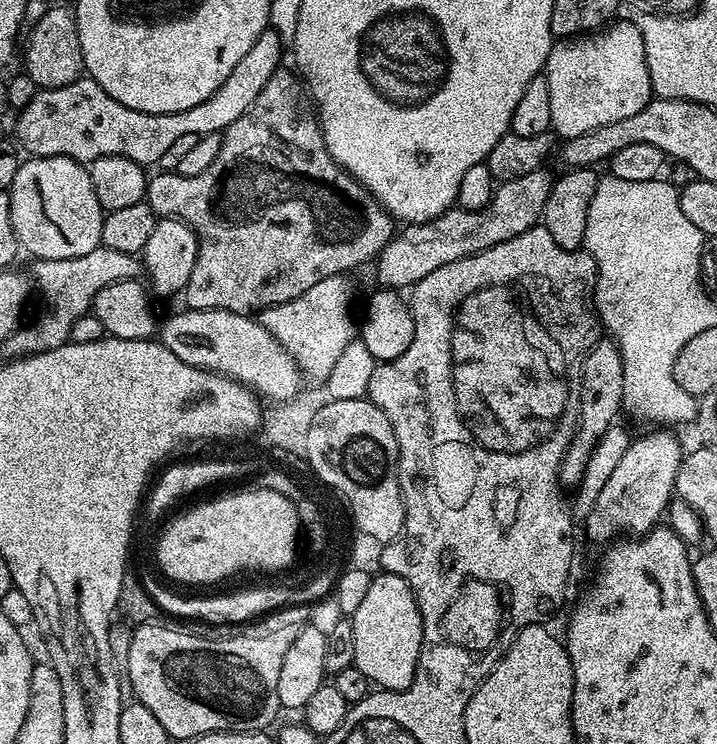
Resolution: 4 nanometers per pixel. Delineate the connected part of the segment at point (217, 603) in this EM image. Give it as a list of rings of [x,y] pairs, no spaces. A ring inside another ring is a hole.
[[[328,565],[321,569],[310,582],[304,586],[296,586],[290,588],[288,586],[262,586],[260,588],[250,588],[232,594],[224,594],[222,596],[208,596],[206,598],[194,598],[192,596],[184,596],[179,591],[171,590],[165,586],[165,583],[155,574],[142,574],[140,581],[143,588],[151,596],[151,600],[157,604],[163,613],[170,613],[180,618],[194,618],[202,622],[210,624],[232,624],[234,622],[244,622],[256,616],[260,616],[266,612],[270,612],[276,608],[280,608],[287,603],[290,604],[306,604],[314,600],[318,600],[328,595],[336,586],[340,575],[339,569],[334,568],[335,565]]]

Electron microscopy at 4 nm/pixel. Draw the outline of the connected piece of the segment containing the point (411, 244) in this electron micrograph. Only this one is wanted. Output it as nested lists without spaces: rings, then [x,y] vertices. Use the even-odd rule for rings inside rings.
[[[541,167],[530,174],[522,174],[522,178],[514,178],[505,184],[497,183],[492,201],[479,210],[453,206],[427,224],[407,225],[401,236],[400,233],[393,235],[375,261],[376,272],[384,283],[381,285],[392,290],[411,289],[413,284],[426,278],[426,274],[438,270],[438,266],[447,266],[450,262],[458,262],[458,258],[490,250],[490,246],[498,246],[498,242],[518,238],[518,234],[537,227],[541,223],[553,179],[553,173]]]

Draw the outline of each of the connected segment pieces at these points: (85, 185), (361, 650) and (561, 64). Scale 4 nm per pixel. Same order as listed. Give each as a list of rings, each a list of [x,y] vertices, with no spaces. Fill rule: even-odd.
[[[34,156],[21,163],[18,174],[8,192],[12,229],[16,243],[21,249],[29,252],[29,257],[37,260],[57,260],[58,258],[78,258],[90,254],[90,250],[101,247],[102,222],[106,215],[94,194],[94,182],[88,168],[65,156]]]
[[[389,572],[373,575],[366,598],[350,619],[354,626],[354,666],[381,689],[400,692],[409,688],[416,678],[420,648],[424,645],[424,619],[420,617],[416,594],[410,585]]]
[[[631,19],[619,20],[595,32],[553,43],[546,75],[550,86],[551,131],[557,137],[578,138],[578,134],[598,130],[598,126],[630,118],[630,114],[638,114],[654,98],[642,34]]]

